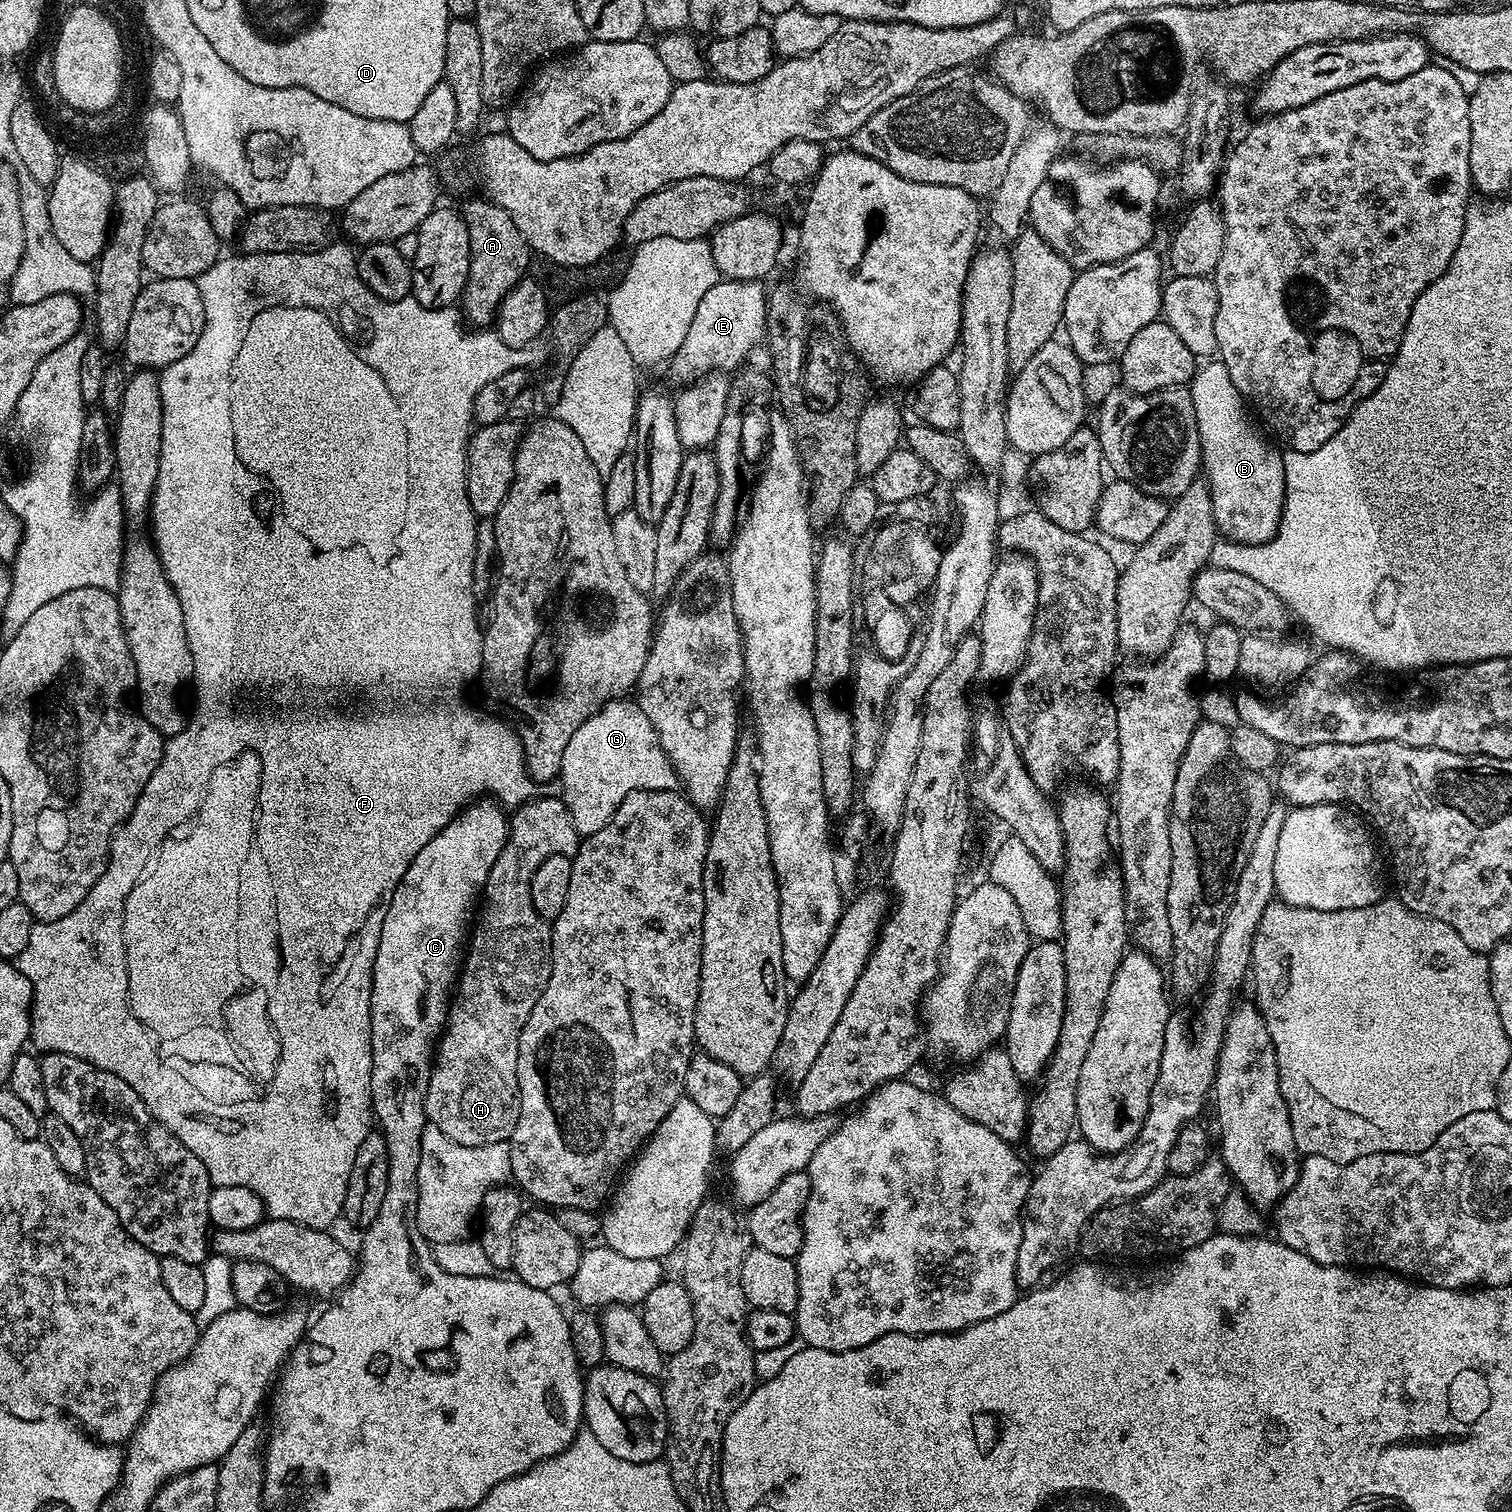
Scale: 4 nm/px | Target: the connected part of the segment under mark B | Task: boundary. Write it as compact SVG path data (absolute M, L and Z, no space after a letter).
M1223 362L1201 363L1190 381L1190 391L1200 435L1202 472L1207 479L1208 489L1212 491L1214 518L1219 535L1238 544L1268 543L1279 531L1280 519L1284 515L1288 486L1284 477L1283 455L1268 445L1267 438L1258 429L1252 428L1252 420L1248 417L1249 405L1240 395L1238 386L1234 386L1230 370L1226 370Z

